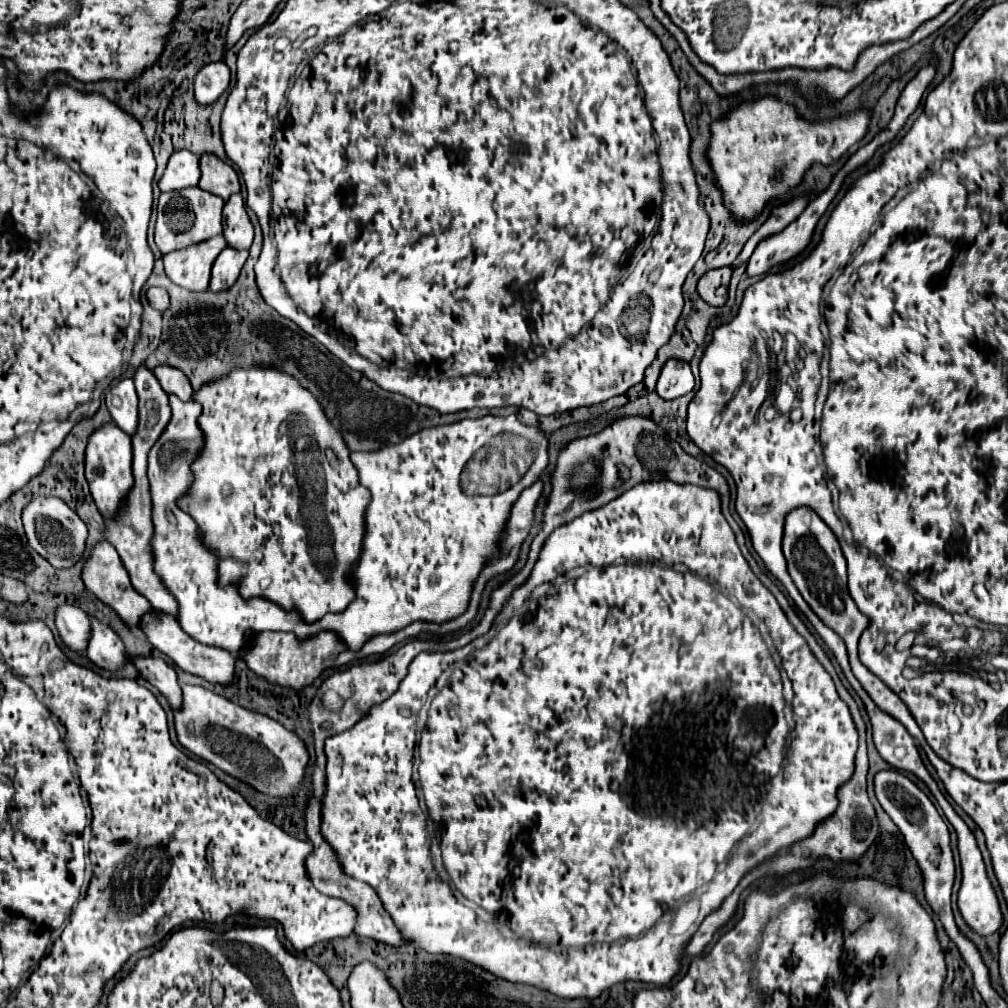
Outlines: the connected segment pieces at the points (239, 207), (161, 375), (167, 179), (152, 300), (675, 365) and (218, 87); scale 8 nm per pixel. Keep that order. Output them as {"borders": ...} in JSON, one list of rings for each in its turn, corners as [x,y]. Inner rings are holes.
{"borders":[[[[239,193],[231,195],[223,207],[223,237],[227,245],[237,251],[249,249],[253,243],[253,225]]],[[[159,365],[159,367],[153,369],[153,373],[159,379],[159,383],[161,383],[165,393],[173,393],[181,401],[189,401],[193,397],[191,383],[189,383],[189,379],[185,375],[181,375],[179,369],[173,369],[173,367],[167,367],[167,365]]],[[[177,151],[171,155],[167,169],[159,181],[161,191],[177,191],[185,187],[193,187],[199,183],[199,157],[191,151]]],[[[151,287],[151,289],[147,291],[147,299],[149,299],[149,305],[151,305],[153,309],[157,309],[157,311],[169,309],[169,295],[167,295],[167,291],[161,289],[161,287]]],[[[669,359],[657,381],[657,393],[663,399],[671,401],[671,399],[683,397],[689,391],[693,391],[693,385],[695,385],[695,381],[693,381],[689,363],[681,361],[681,359]]],[[[223,61],[207,63],[195,77],[195,101],[199,105],[215,103],[229,87],[229,67]]]]}

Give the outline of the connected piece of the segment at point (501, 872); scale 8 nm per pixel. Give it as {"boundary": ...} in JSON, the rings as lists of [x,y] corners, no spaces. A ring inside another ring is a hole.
{"boundary":[[[659,481],[659,483],[641,483],[641,485],[637,485],[637,487],[633,487],[633,489],[629,489],[629,491],[627,491],[627,493],[625,493],[625,495],[621,495],[621,497],[617,497],[617,499],[615,499],[615,501],[611,501],[611,503],[607,503],[607,505],[603,505],[603,507],[599,507],[599,509],[595,509],[595,511],[589,511],[589,513],[585,513],[585,515],[581,515],[581,517],[577,517],[577,519],[573,519],[573,521],[571,521],[571,523],[567,523],[567,525],[563,525],[563,527],[559,527],[559,529],[557,529],[557,531],[553,531],[553,533],[551,533],[551,535],[549,535],[549,539],[547,539],[547,541],[545,541],[545,547],[543,547],[543,551],[541,551],[541,555],[539,555],[539,561],[537,561],[537,563],[535,563],[535,567],[533,567],[533,573],[531,573],[531,577],[529,577],[529,579],[527,579],[527,581],[525,581],[525,583],[523,583],[523,585],[521,585],[521,587],[519,587],[519,589],[517,589],[517,591],[513,591],[513,595],[511,595],[511,599],[509,599],[509,601],[507,601],[507,607],[503,607],[503,611],[501,611],[501,615],[497,615],[497,619],[495,619],[495,621],[505,621],[505,625],[503,625],[503,631],[501,631],[501,633],[497,633],[497,635],[495,635],[495,637],[493,637],[493,639],[491,639],[491,641],[489,641],[489,643],[487,643],[487,645],[485,645],[485,647],[483,647],[483,649],[477,649],[477,651],[475,651],[475,653],[472,653],[472,652],[467,652],[467,651],[466,651],[466,650],[467,650],[467,647],[466,647],[466,646],[465,646],[465,647],[462,647],[462,648],[459,648],[459,649],[456,649],[456,650],[455,650],[455,651],[449,651],[449,653],[421,653],[421,655],[417,655],[417,657],[415,657],[415,659],[413,659],[413,663],[411,663],[411,665],[409,665],[409,673],[407,673],[407,677],[405,677],[405,679],[403,679],[403,681],[401,681],[401,685],[399,685],[399,689],[397,689],[397,693],[395,693],[395,695],[393,695],[393,697],[389,697],[389,699],[387,699],[387,701],[385,701],[385,703],[381,703],[381,705],[377,705],[377,707],[375,707],[375,709],[373,709],[373,711],[371,711],[371,713],[369,713],[369,715],[367,715],[367,717],[365,717],[365,719],[361,719],[361,723],[357,723],[357,727],[353,727],[353,729],[349,729],[349,731],[343,731],[343,733],[341,733],[341,735],[333,735],[333,737],[331,737],[331,739],[327,739],[327,743],[325,743],[325,753],[327,753],[327,793],[325,793],[325,799],[323,799],[323,825],[321,825],[321,831],[323,831],[323,835],[325,835],[325,839],[327,839],[327,841],[329,841],[329,843],[331,843],[331,845],[333,845],[333,849],[335,849],[335,851],[337,851],[337,857],[339,857],[339,863],[341,863],[341,867],[343,867],[343,869],[345,869],[345,873],[347,873],[347,875],[353,875],[353,877],[355,877],[355,879],[359,879],[359,881],[365,881],[365,883],[369,883],[369,885],[371,885],[371,887],[373,887],[373,889],[375,889],[375,891],[377,891],[377,895],[379,895],[379,897],[381,897],[381,901],[383,901],[383,905],[385,905],[385,909],[387,909],[387,911],[389,911],[389,913],[391,913],[391,917],[393,917],[393,921],[395,921],[395,925],[397,925],[397,927],[399,927],[399,929],[401,929],[401,933],[403,933],[403,935],[405,935],[405,937],[407,937],[407,939],[411,939],[411,941],[413,941],[413,945],[415,945],[415,947],[417,947],[417,949],[425,949],[425,951],[429,951],[429,953],[449,953],[449,955],[455,955],[455,957],[463,957],[463,959],[465,959],[465,961],[471,961],[471,963],[475,963],[475,965],[479,965],[479,967],[483,967],[483,969],[485,969],[485,971],[489,971],[489,973],[493,973],[493,975],[497,975],[497,977],[501,977],[501,979],[507,979],[507,981],[515,981],[515,983],[527,983],[527,985],[535,985],[535,987],[541,987],[541,989],[545,989],[545,991],[551,991],[551,993],[555,993],[555,995],[559,995],[559,997],[597,997],[597,995],[599,995],[599,993],[601,993],[601,991],[605,991],[605,989],[607,989],[607,987],[611,987],[611,985],[615,985],[615,983],[621,983],[621,981],[627,981],[627,979],[635,979],[635,981],[645,981],[645,983],[653,983],[653,985],[667,985],[667,983],[669,983],[669,981],[671,981],[671,979],[673,979],[673,975],[675,975],[675,973],[677,973],[677,971],[679,971],[679,957],[681,957],[681,951],[677,951],[677,947],[675,947],[675,945],[669,945],[669,943],[659,943],[659,947],[663,947],[663,949],[659,949],[659,947],[657,947],[657,943],[655,943],[655,945],[653,945],[653,947],[655,947],[655,949],[649,949],[649,945],[647,945],[647,943],[633,943],[633,939],[635,939],[635,937],[637,937],[637,935],[639,935],[639,933],[641,933],[641,931],[647,931],[647,929],[649,929],[649,927],[653,927],[653,923],[657,923],[657,919],[661,919],[661,915],[663,915],[663,913],[665,913],[665,911],[667,911],[667,909],[673,909],[673,907],[675,907],[675,903],[677,903],[677,901],[679,901],[679,899],[681,899],[681,897],[683,897],[683,895],[687,895],[687,893],[691,893],[691,891],[695,891],[695,889],[701,889],[701,887],[705,887],[705,885],[707,885],[707,883],[709,883],[709,881],[711,881],[711,879],[713,879],[713,873],[715,873],[715,869],[717,869],[717,865],[719,865],[719,863],[723,863],[723,861],[725,861],[725,859],[727,859],[727,857],[725,857],[725,855],[727,855],[727,853],[729,853],[729,852],[732,852],[732,853],[734,853],[734,856],[732,856],[732,857],[731,857],[731,858],[730,858],[730,860],[728,860],[728,861],[727,861],[727,862],[726,862],[726,867],[725,867],[725,870],[724,870],[724,871],[725,871],[725,875],[726,875],[726,878],[727,878],[727,881],[728,881],[728,885],[727,885],[727,886],[720,886],[720,893],[719,893],[719,889],[716,889],[716,888],[715,888],[715,890],[717,890],[717,898],[718,898],[718,899],[719,899],[719,901],[720,901],[720,902],[721,902],[721,903],[722,903],[722,902],[723,902],[723,900],[724,900],[724,898],[725,898],[725,897],[727,897],[727,896],[728,896],[728,895],[730,895],[730,894],[731,894],[731,892],[732,892],[732,891],[733,891],[733,890],[734,890],[734,889],[735,889],[735,888],[736,888],[736,886],[737,886],[737,884],[738,884],[738,882],[739,882],[739,880],[740,880],[740,879],[741,879],[741,878],[742,878],[742,877],[743,877],[743,876],[744,876],[744,875],[745,875],[745,874],[746,874],[746,873],[747,873],[747,871],[749,871],[749,869],[751,869],[751,867],[755,867],[755,865],[757,865],[757,863],[759,863],[759,861],[763,861],[763,859],[767,859],[767,857],[769,857],[769,855],[773,855],[773,853],[775,853],[775,851],[777,851],[777,849],[779,849],[779,847],[785,847],[785,845],[793,845],[793,843],[795,843],[795,841],[799,841],[799,839],[805,839],[805,837],[809,837],[809,835],[811,835],[811,833],[813,833],[813,829],[815,829],[815,825],[817,825],[817,823],[819,823],[819,821],[823,821],[823,819],[827,819],[827,817],[829,817],[829,815],[831,815],[831,813],[833,813],[833,811],[835,811],[835,809],[837,809],[837,787],[839,787],[839,785],[843,785],[843,783],[845,783],[845,781],[847,781],[847,779],[849,779],[849,777],[851,777],[851,775],[853,775],[853,767],[855,767],[855,765],[853,765],[853,759],[855,759],[855,751],[857,751],[857,729],[855,729],[855,723],[853,723],[853,719],[851,719],[851,713],[849,713],[849,707],[847,707],[847,705],[845,705],[845,703],[843,703],[843,701],[841,701],[841,697],[839,697],[839,695],[837,695],[837,691],[835,691],[835,683],[833,683],[833,679],[831,679],[831,677],[829,677],[829,673],[827,673],[827,671],[825,671],[825,669],[823,669],[823,667],[821,667],[821,665],[819,665],[819,661],[817,661],[817,657],[815,657],[815,655],[813,655],[813,653],[811,653],[811,649],[809,649],[809,647],[807,647],[807,643],[805,643],[805,639],[803,639],[803,637],[801,637],[801,635],[797,635],[797,631],[795,631],[795,627],[793,627],[793,625],[791,625],[791,623],[789,623],[789,621],[787,621],[787,617],[785,617],[785,613],[783,613],[783,611],[781,611],[781,607],[779,607],[779,603],[777,603],[777,599],[775,599],[775,597],[773,597],[773,595],[771,595],[771,591],[769,591],[769,589],[765,589],[765,585],[763,585],[763,583],[761,583],[761,581],[759,581],[759,579],[757,579],[757,577],[755,577],[755,575],[753,575],[753,571],[751,571],[751,569],[749,569],[749,565],[747,565],[747,561],[745,561],[745,557],[743,557],[743,555],[741,555],[741,549],[739,549],[739,545],[737,545],[737,541],[735,541],[735,535],[733,535],[733,531],[731,531],[731,527],[729,527],[729,523],[727,523],[727,521],[725,521],[725,517],[723,517],[723,513],[721,513],[721,501],[719,501],[719,493],[717,493],[717,491],[715,491],[715,489],[705,489],[705,487],[697,487],[697,485],[677,485],[677,483],[671,483],[671,481]],[[751,620],[757,620],[757,622],[755,622],[755,623],[756,623],[756,626],[757,626],[757,627],[758,627],[758,628],[767,628],[767,629],[769,629],[769,635],[771,635],[771,637],[773,637],[773,643],[775,643],[775,645],[777,645],[777,655],[781,655],[781,661],[783,661],[783,667],[785,667],[785,671],[787,671],[787,675],[789,675],[789,679],[791,679],[791,685],[793,685],[793,691],[795,691],[795,697],[793,697],[793,700],[792,700],[792,702],[791,702],[791,704],[790,704],[790,705],[791,705],[791,708],[792,708],[792,710],[793,710],[793,721],[795,721],[795,729],[793,729],[793,733],[791,733],[791,743],[790,743],[790,745],[789,745],[789,749],[787,749],[787,759],[789,759],[789,763],[787,763],[787,767],[785,767],[785,777],[783,777],[783,792],[774,792],[774,789],[771,789],[771,787],[768,787],[768,788],[767,788],[767,790],[769,790],[769,792],[765,792],[765,794],[764,794],[764,795],[767,795],[767,796],[763,796],[763,798],[762,798],[762,800],[758,800],[758,799],[755,799],[755,800],[754,800],[754,798],[753,798],[753,800],[751,800],[751,802],[749,802],[749,803],[750,803],[750,805],[749,805],[749,807],[750,807],[750,808],[752,808],[752,810],[751,810],[751,812],[750,812],[750,813],[747,813],[747,807],[748,807],[748,806],[747,806],[747,805],[745,805],[745,785],[743,785],[743,781],[745,781],[745,779],[743,779],[743,775],[745,775],[745,767],[749,767],[749,769],[753,769],[753,775],[757,775],[757,777],[759,777],[759,779],[761,779],[761,781],[763,781],[763,779],[771,779],[771,777],[773,777],[773,775],[777,775],[777,773],[779,773],[779,767],[781,767],[781,761],[783,761],[783,757],[785,757],[785,737],[787,737],[787,731],[789,731],[789,727],[787,727],[787,723],[785,723],[785,717],[783,717],[783,683],[781,683],[781,675],[779,675],[779,671],[777,671],[777,667],[775,667],[775,663],[773,663],[773,657],[771,657],[771,653],[769,653],[769,649],[767,649],[767,645],[765,645],[765,643],[763,643],[763,639],[761,639],[761,633],[759,633],[759,629],[757,629],[757,627],[753,627],[753,623],[751,623]],[[515,647],[521,647],[521,649],[523,649],[523,653],[517,653],[517,651],[513,651],[513,649],[515,649]],[[462,660],[463,660],[463,665],[459,665],[459,667],[457,667],[457,669],[455,669],[455,671],[453,671],[453,673],[451,673],[451,677],[449,677],[449,681],[447,681],[447,685],[445,685],[445,691],[441,691],[441,693],[439,693],[439,695],[437,695],[437,697],[435,697],[435,699],[433,699],[433,703],[431,703],[431,709],[429,709],[429,721],[427,721],[427,729],[425,729],[425,731],[423,731],[423,733],[421,733],[421,741],[419,741],[419,755],[421,755],[421,761],[420,761],[420,758],[419,758],[419,757],[418,757],[418,755],[417,755],[417,754],[416,754],[416,756],[415,756],[415,757],[414,757],[414,761],[413,761],[413,774],[412,774],[412,779],[413,779],[413,781],[414,781],[414,783],[415,783],[415,784],[416,784],[416,785],[417,785],[417,784],[420,784],[420,779],[419,779],[419,775],[421,775],[421,789],[423,789],[423,795],[425,795],[425,803],[427,803],[427,807],[429,807],[429,813],[431,813],[431,819],[433,819],[433,821],[435,821],[435,823],[437,823],[437,825],[439,825],[439,835],[441,835],[441,837],[439,837],[439,845],[441,845],[441,852],[440,852],[440,849],[439,849],[439,845],[438,845],[438,844],[433,844],[433,845],[432,845],[432,848],[431,848],[431,849],[432,849],[432,851],[431,851],[431,857],[432,857],[432,859],[433,859],[433,861],[431,861],[431,857],[429,857],[429,843],[427,843],[427,813],[425,813],[425,811],[423,811],[423,809],[421,809],[421,807],[419,807],[419,797],[417,797],[417,787],[415,787],[415,785],[413,785],[413,781],[411,781],[411,753],[413,753],[413,747],[415,747],[415,723],[417,723],[417,717],[419,717],[419,711],[421,711],[421,707],[423,707],[423,703],[425,703],[425,699],[427,699],[427,693],[429,693],[429,689],[431,689],[431,687],[433,687],[433,685],[435,685],[435,681],[437,681],[437,679],[439,679],[439,675],[441,675],[441,673],[443,673],[443,669],[445,669],[445,667],[447,667],[447,665],[451,665],[451,663],[455,663],[455,662],[459,662],[459,661],[462,661]],[[741,705],[743,705],[743,707],[745,707],[745,709],[743,709],[743,711],[739,711],[739,715],[737,715],[737,717],[733,717],[733,709],[741,709]],[[739,717],[743,717],[743,723],[745,723],[745,731],[737,731],[737,721],[739,721]],[[547,725],[553,725],[553,727],[557,727],[557,731],[549,731],[549,733],[551,733],[551,739],[549,739],[549,743],[547,743]],[[443,863],[445,863],[445,867],[447,867],[447,871],[449,871],[449,875],[451,875],[451,881],[453,881],[453,885],[455,885],[455,887],[457,887],[457,889],[459,889],[459,891],[461,891],[461,893],[463,893],[463,895],[465,895],[465,897],[467,897],[467,899],[471,899],[471,901],[475,901],[475,903],[461,903],[461,901],[459,901],[459,899],[457,899],[457,897],[455,897],[455,895],[453,895],[453,891],[451,891],[451,888],[450,888],[450,885],[449,885],[449,883],[448,883],[448,882],[447,882],[447,881],[445,881],[445,879],[446,879],[446,880],[448,880],[448,879],[449,879],[449,876],[448,876],[448,873],[447,873],[447,871],[446,871],[446,869],[445,869],[445,867],[444,867],[444,865],[443,865]]]}

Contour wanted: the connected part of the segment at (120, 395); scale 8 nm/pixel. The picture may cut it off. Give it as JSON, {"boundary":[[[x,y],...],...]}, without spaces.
{"boundary":[[[123,379],[119,385],[115,385],[105,395],[105,403],[113,417],[113,423],[127,435],[135,435],[139,413],[137,413],[137,393],[133,379]]]}

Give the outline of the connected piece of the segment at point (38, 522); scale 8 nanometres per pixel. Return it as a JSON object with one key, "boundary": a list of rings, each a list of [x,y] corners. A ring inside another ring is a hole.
{"boundary":[[[35,497],[23,511],[23,525],[29,545],[53,567],[67,569],[81,561],[87,539],[87,525],[59,497]]]}

